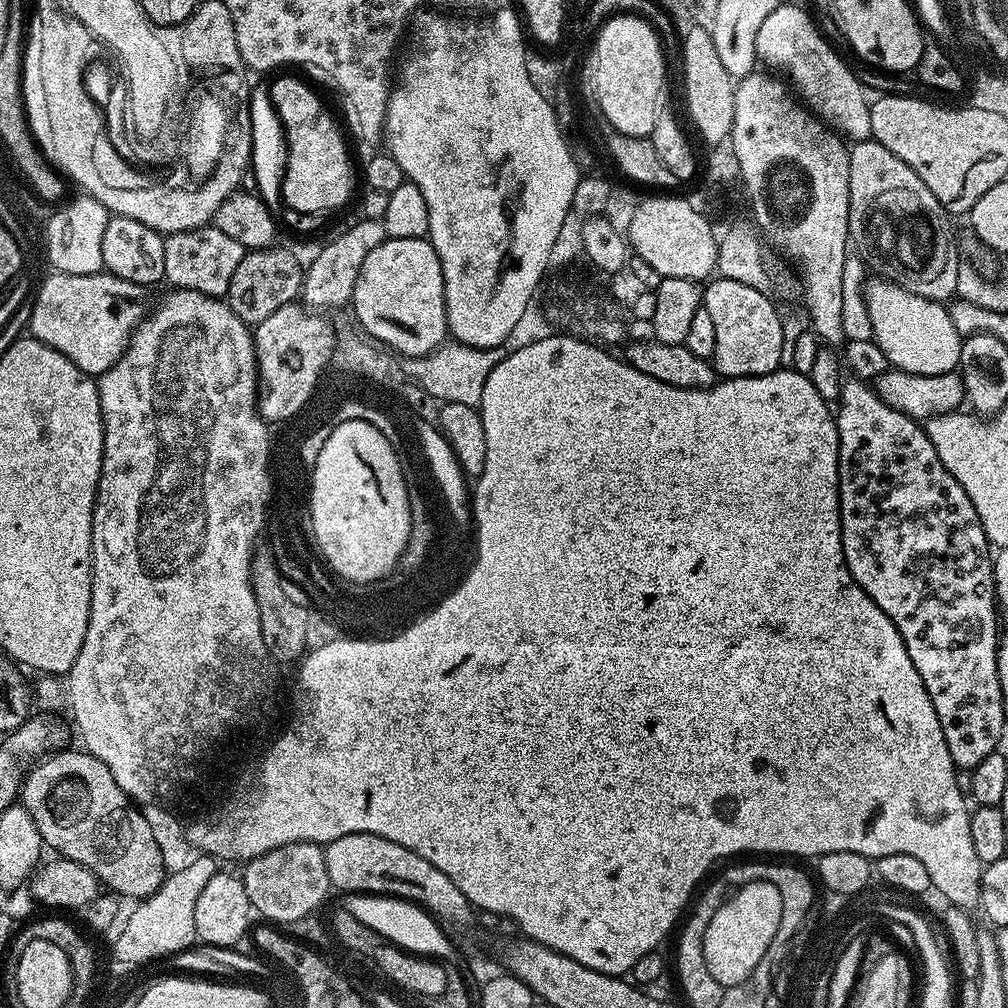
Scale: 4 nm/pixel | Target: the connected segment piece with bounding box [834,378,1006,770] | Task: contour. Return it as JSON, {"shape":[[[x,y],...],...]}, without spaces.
{"shape":[[[859,378],[851,379],[845,379],[841,383],[838,399],[841,408],[837,407],[834,412],[840,443],[838,478],[840,479],[840,529],[844,557],[854,582],[862,586],[864,593],[888,615],[890,622],[894,622],[898,634],[902,634],[902,642],[906,642],[906,654],[910,654],[910,662],[914,662],[914,670],[918,670],[922,678],[922,686],[926,686],[926,694],[930,694],[930,702],[934,702],[934,714],[938,714],[938,722],[942,722],[946,750],[950,750],[950,758],[956,763],[957,769],[971,770],[978,766],[978,762],[982,762],[982,758],[986,758],[986,754],[995,752],[1001,747],[1000,739],[1004,736],[1004,716],[1006,716],[1006,709],[1002,706],[1002,686],[998,686],[998,666],[996,665],[998,603],[992,577],[993,553],[990,551],[990,543],[983,532],[982,522],[979,521],[974,504],[970,502],[965,490],[954,480],[946,466],[939,461],[938,452],[934,450],[934,445],[927,437],[925,429],[915,419],[888,406],[876,393],[871,383]]]}

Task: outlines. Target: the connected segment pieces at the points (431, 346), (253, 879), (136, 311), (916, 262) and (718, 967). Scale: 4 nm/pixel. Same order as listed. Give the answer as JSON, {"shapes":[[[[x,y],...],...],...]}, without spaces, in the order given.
{"shapes":[[[[394,238],[384,240],[382,246],[374,246],[374,250],[366,254],[366,262],[362,262],[350,308],[356,311],[356,323],[377,345],[392,352],[401,352],[402,355],[408,356],[407,358],[423,358],[428,353],[436,351],[445,343],[449,330],[442,262],[438,262],[438,254],[432,241],[427,238]]],[[[294,842],[286,846],[278,846],[258,858],[247,861],[243,865],[242,879],[246,898],[252,903],[252,911],[257,917],[265,916],[265,921],[276,926],[282,924],[296,924],[299,920],[304,920],[330,893],[328,875],[326,874],[326,858],[324,848],[318,844],[310,842]]],[[[103,270],[94,274],[51,275],[40,289],[35,289],[36,301],[28,316],[27,331],[34,339],[58,350],[58,354],[66,354],[78,370],[98,378],[128,349],[128,339],[149,311],[145,285],[126,282]]],[[[871,138],[857,141],[849,149],[850,158],[850,218],[848,235],[853,247],[881,279],[889,280],[907,292],[940,303],[949,301],[956,293],[960,258],[954,255],[950,234],[950,214],[938,198],[918,178],[906,162],[891,154],[881,143]]],[[[752,880],[728,897],[714,918],[710,918],[710,926],[706,926],[704,935],[706,970],[710,970],[714,982],[725,989],[746,982],[757,966],[765,963],[767,956],[764,955],[771,950],[776,935],[781,935],[783,922],[782,894],[778,894],[778,886],[770,882]]]]}

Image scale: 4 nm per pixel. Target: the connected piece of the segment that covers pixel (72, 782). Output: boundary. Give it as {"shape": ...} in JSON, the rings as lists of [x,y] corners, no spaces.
{"shape":[[[70,749],[57,751],[41,759],[27,771],[21,781],[21,804],[34,818],[39,836],[44,840],[47,849],[53,849],[56,851],[53,853],[63,859],[86,866],[109,891],[121,897],[134,898],[133,900],[146,899],[161,887],[166,877],[162,854],[150,824],[143,811],[118,786],[104,762],[94,758],[86,750]]]}

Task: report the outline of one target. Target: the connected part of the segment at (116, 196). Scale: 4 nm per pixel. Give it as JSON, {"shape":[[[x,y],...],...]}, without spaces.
{"shape":[[[235,113],[231,121],[231,128],[228,129],[228,136],[225,138],[224,149],[214,166],[214,170],[198,186],[198,190],[182,191],[180,188],[171,188],[169,192],[164,192],[164,188],[152,188],[152,184],[144,184],[146,175],[143,172],[128,172],[124,168],[124,158],[120,155],[108,137],[105,128],[105,117],[101,115],[96,120],[82,120],[78,124],[72,124],[70,128],[56,128],[54,138],[39,144],[40,151],[47,157],[47,161],[53,169],[59,170],[69,181],[77,180],[81,184],[83,191],[92,196],[98,202],[102,202],[108,207],[109,213],[126,218],[134,218],[146,226],[150,226],[154,231],[161,234],[171,234],[174,232],[185,232],[195,228],[205,227],[215,217],[218,206],[230,198],[230,194],[241,191],[240,184],[249,175],[251,158],[251,114],[241,116]]]}

